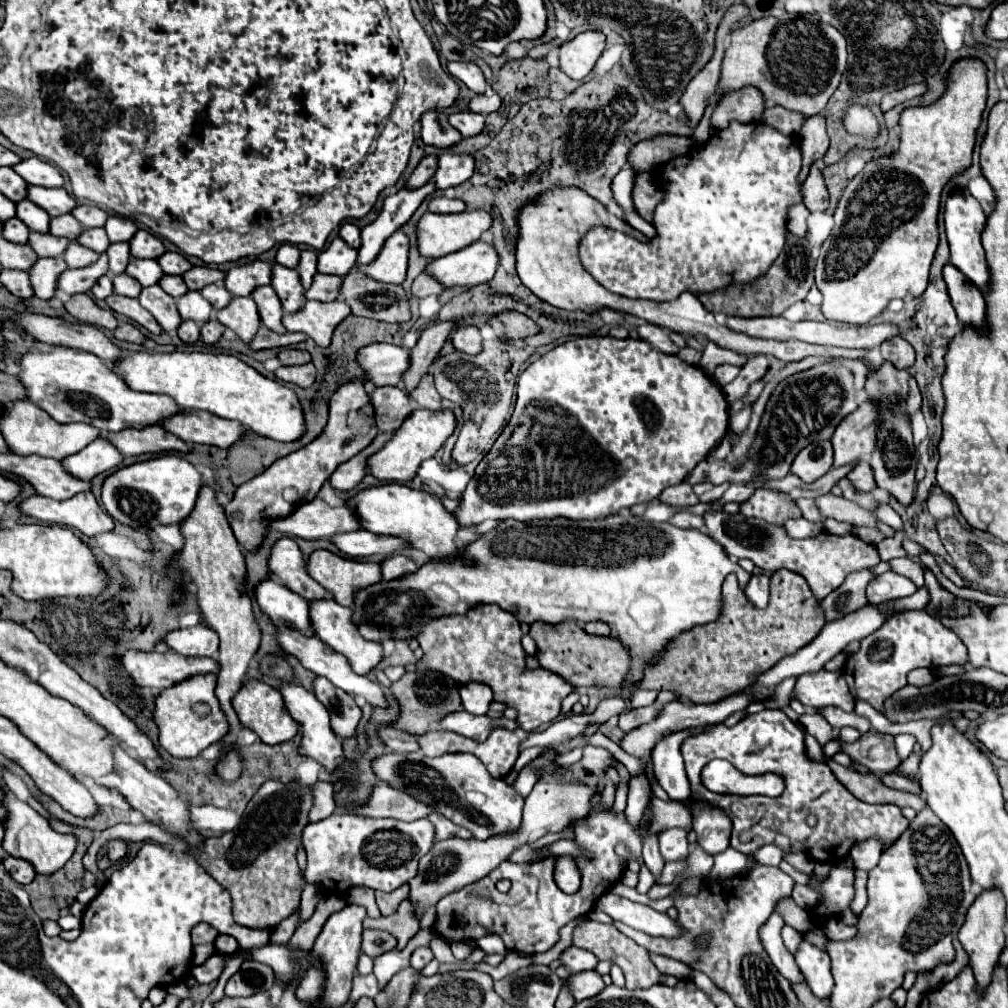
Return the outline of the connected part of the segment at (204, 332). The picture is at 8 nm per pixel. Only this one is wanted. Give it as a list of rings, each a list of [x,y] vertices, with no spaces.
[[[211,318],[209,322],[205,322],[205,324],[201,326],[201,338],[203,338],[207,344],[215,344],[215,342],[221,338],[223,330],[225,330],[225,326],[223,326],[221,322],[217,322],[217,320]]]

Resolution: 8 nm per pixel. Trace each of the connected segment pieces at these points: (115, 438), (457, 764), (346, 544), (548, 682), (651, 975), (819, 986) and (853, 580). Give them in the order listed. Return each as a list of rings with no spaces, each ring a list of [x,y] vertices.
[[[157,424],[147,428],[125,428],[121,432],[107,432],[103,438],[113,444],[123,456],[139,456],[147,452],[163,452],[163,450],[181,450],[187,452],[191,446],[177,436],[165,432]]]
[[[421,750],[383,754],[371,760],[371,768],[381,782],[431,806],[435,812],[447,816],[453,824],[467,828],[477,840],[511,832],[517,828],[517,824],[521,824],[523,798],[517,796],[517,792],[513,792],[505,780],[491,778],[485,766],[473,754],[443,754],[437,758],[425,756]]]
[[[355,530],[349,534],[333,536],[331,540],[335,542],[335,546],[339,546],[341,552],[345,552],[353,558],[355,556],[373,556],[373,554],[389,556],[389,554],[409,548],[409,544],[397,536],[377,536],[367,530]]]
[[[497,604],[471,608],[471,612],[467,612],[465,616],[441,616],[441,618],[433,620],[433,624],[427,624],[425,632],[417,640],[425,652],[423,658],[425,658],[427,670],[437,670],[437,672],[453,678],[459,686],[469,684],[469,682],[487,684],[493,690],[493,698],[497,702],[503,702],[507,708],[517,710],[517,722],[523,732],[531,732],[531,730],[539,728],[541,724],[547,724],[547,722],[553,722],[555,718],[559,718],[561,700],[573,690],[573,686],[567,684],[561,676],[557,676],[549,670],[541,670],[541,668],[529,670],[525,666],[519,620],[515,616],[511,616],[511,612],[497,608]]]
[[[589,920],[589,922],[585,922],[585,924],[575,928],[573,944],[593,952],[597,956],[597,960],[609,960],[611,964],[617,964],[623,970],[623,974],[625,974],[629,990],[633,990],[633,988],[649,988],[649,986],[653,986],[653,984],[657,984],[661,980],[661,972],[651,962],[649,952],[645,948],[641,948],[639,944],[635,944],[625,934],[621,934],[613,924],[599,924],[599,922]]]
[[[803,942],[795,954],[795,962],[797,962],[807,986],[811,988],[811,992],[819,1000],[827,1000],[835,988],[829,954],[809,942]]]
[[[869,570],[853,572],[845,578],[845,582],[837,590],[833,590],[829,596],[819,600],[819,606],[825,614],[825,622],[839,620],[839,618],[847,616],[849,612],[855,612],[855,610],[861,610],[863,606],[867,606],[869,602],[865,596],[865,588],[871,578],[873,578],[873,574]]]

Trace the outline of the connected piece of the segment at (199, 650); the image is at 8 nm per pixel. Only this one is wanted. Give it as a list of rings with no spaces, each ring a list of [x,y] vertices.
[[[205,624],[173,630],[165,636],[165,644],[167,648],[183,656],[209,656],[209,658],[215,658],[219,648],[217,634]]]

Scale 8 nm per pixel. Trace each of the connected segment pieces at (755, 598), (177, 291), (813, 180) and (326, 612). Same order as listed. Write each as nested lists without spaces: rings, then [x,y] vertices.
[[[751,576],[751,582],[745,588],[745,596],[755,608],[765,608],[769,604],[769,578]]]
[[[163,276],[163,278],[159,280],[159,286],[161,286],[167,294],[171,294],[171,296],[181,296],[181,294],[187,292],[185,282],[181,280],[181,276]]]
[[[817,164],[811,166],[809,176],[803,182],[803,190],[805,190],[805,202],[803,204],[809,208],[809,212],[813,212],[813,210],[827,210],[827,206],[829,206],[829,192],[827,192],[821,168]]]
[[[323,598],[323,600],[309,602],[309,618],[311,618],[311,628],[313,628],[315,636],[319,636],[325,644],[329,644],[335,652],[343,654],[355,674],[367,674],[383,658],[381,644],[373,644],[373,642],[361,638],[357,632],[357,626],[349,620],[349,614],[351,614],[351,608],[345,608],[345,606],[337,604],[335,600]]]

